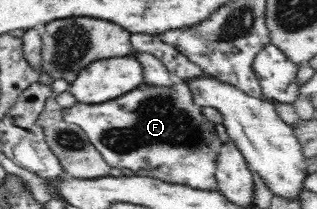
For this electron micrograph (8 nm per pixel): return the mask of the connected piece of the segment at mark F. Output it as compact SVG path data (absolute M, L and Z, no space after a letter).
M175 79L172 84L142 84L115 99L95 105L76 103L63 109L63 118L83 128L91 143L111 167L130 169L135 175L217 190L216 157L222 144L216 123L194 102L190 85Z

